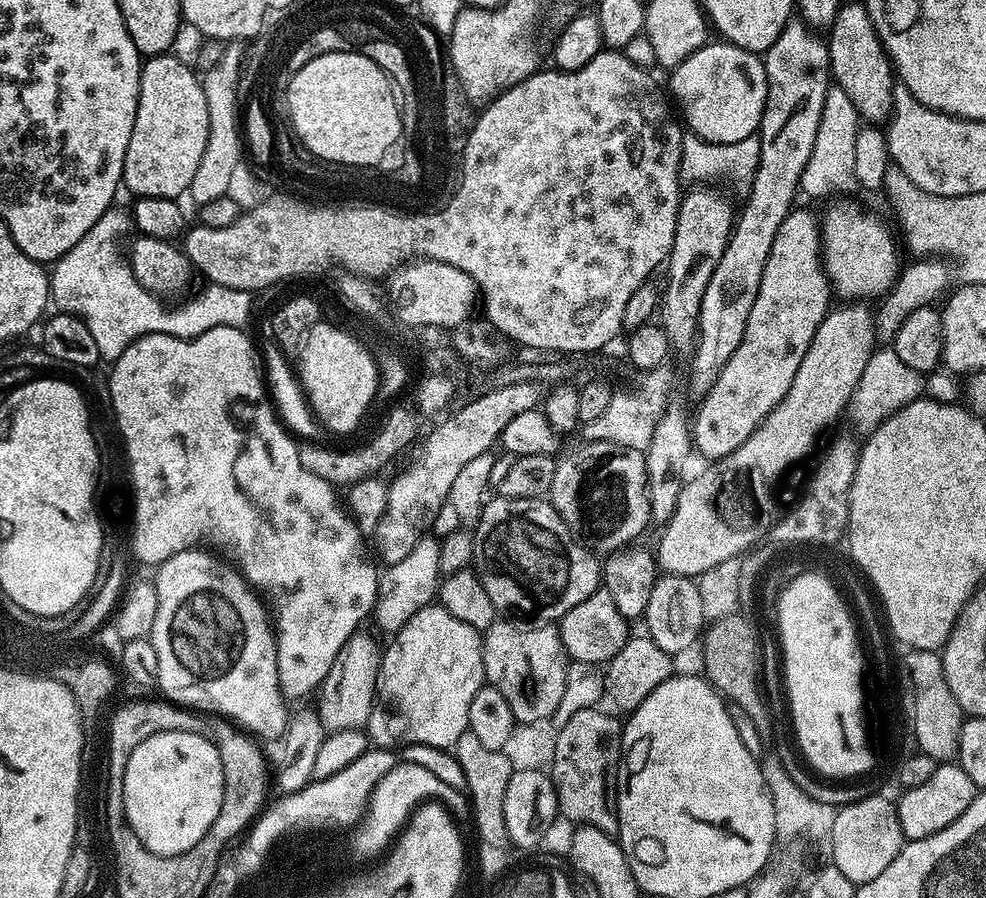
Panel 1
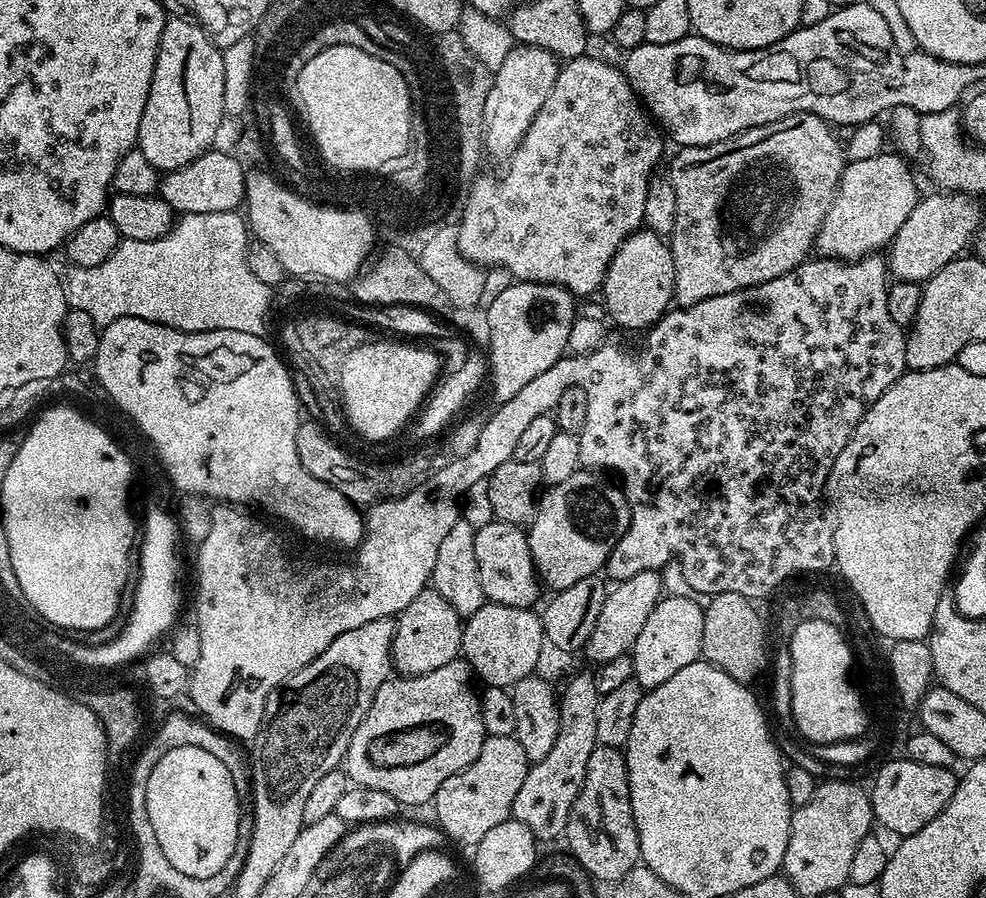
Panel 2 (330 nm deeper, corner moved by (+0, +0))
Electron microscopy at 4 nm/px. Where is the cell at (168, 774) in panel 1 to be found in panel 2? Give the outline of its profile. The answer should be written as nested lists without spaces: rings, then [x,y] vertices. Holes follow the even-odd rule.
[[[181,746],[163,754],[158,764],[147,769],[145,804],[155,837],[175,870],[212,875],[234,854],[238,841],[240,803],[234,782],[223,759],[215,751]]]

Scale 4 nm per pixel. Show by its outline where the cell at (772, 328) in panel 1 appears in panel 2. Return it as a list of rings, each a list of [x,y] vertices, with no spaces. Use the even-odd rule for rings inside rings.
[[[892,150],[845,163],[840,189],[816,236],[814,248],[821,257],[847,262],[887,249],[922,195],[921,189],[916,189],[916,176],[907,163],[903,155]]]

